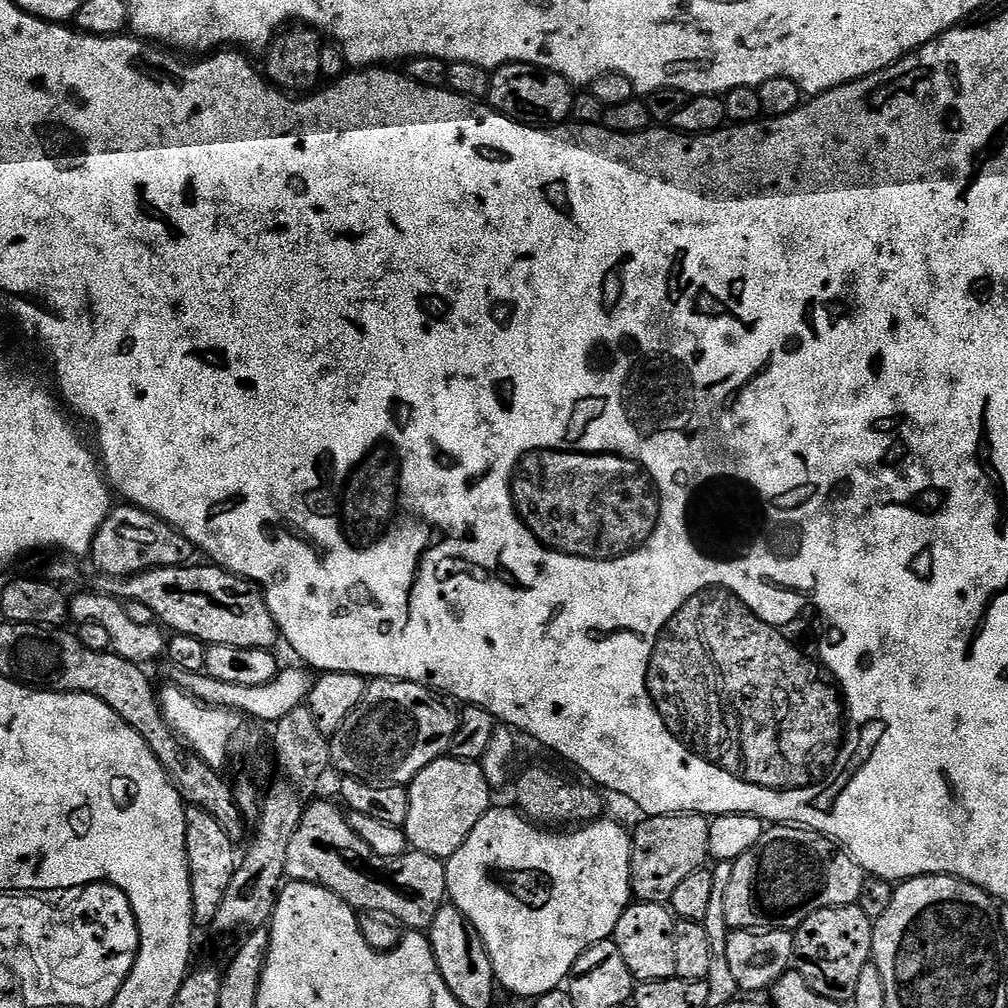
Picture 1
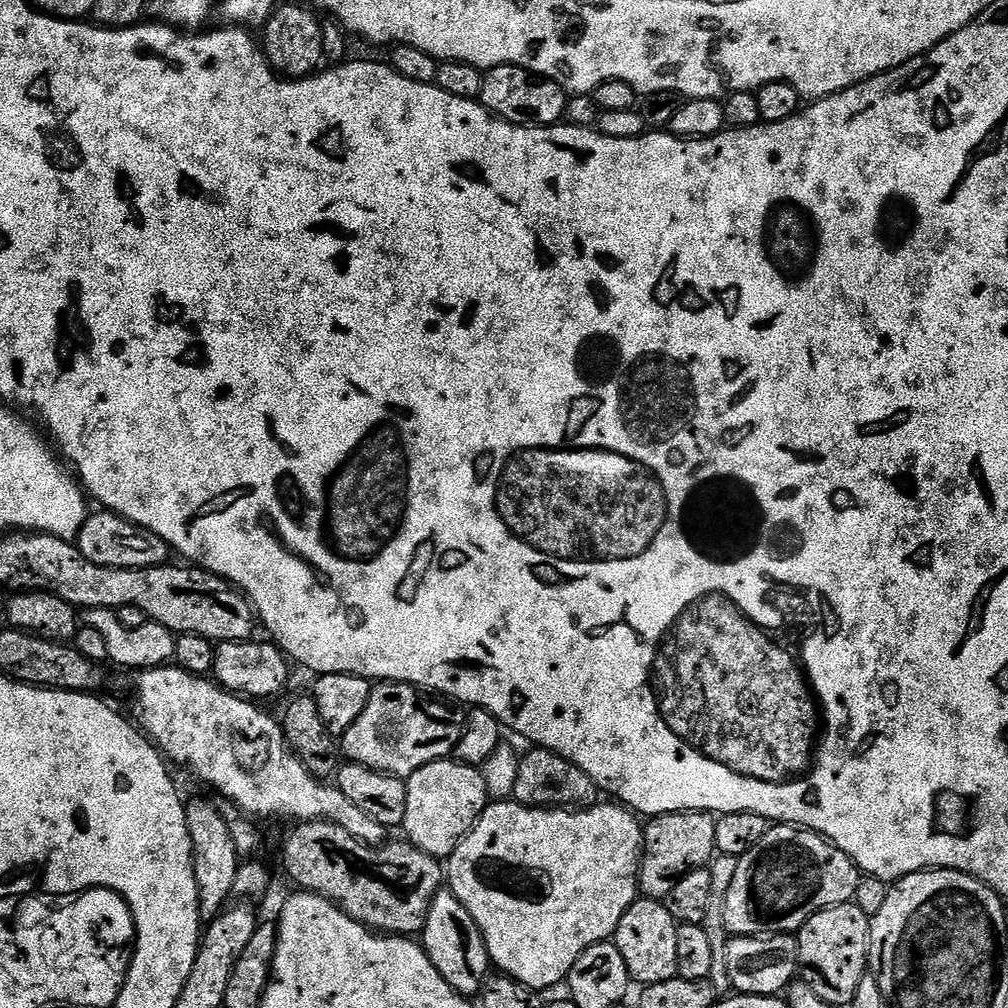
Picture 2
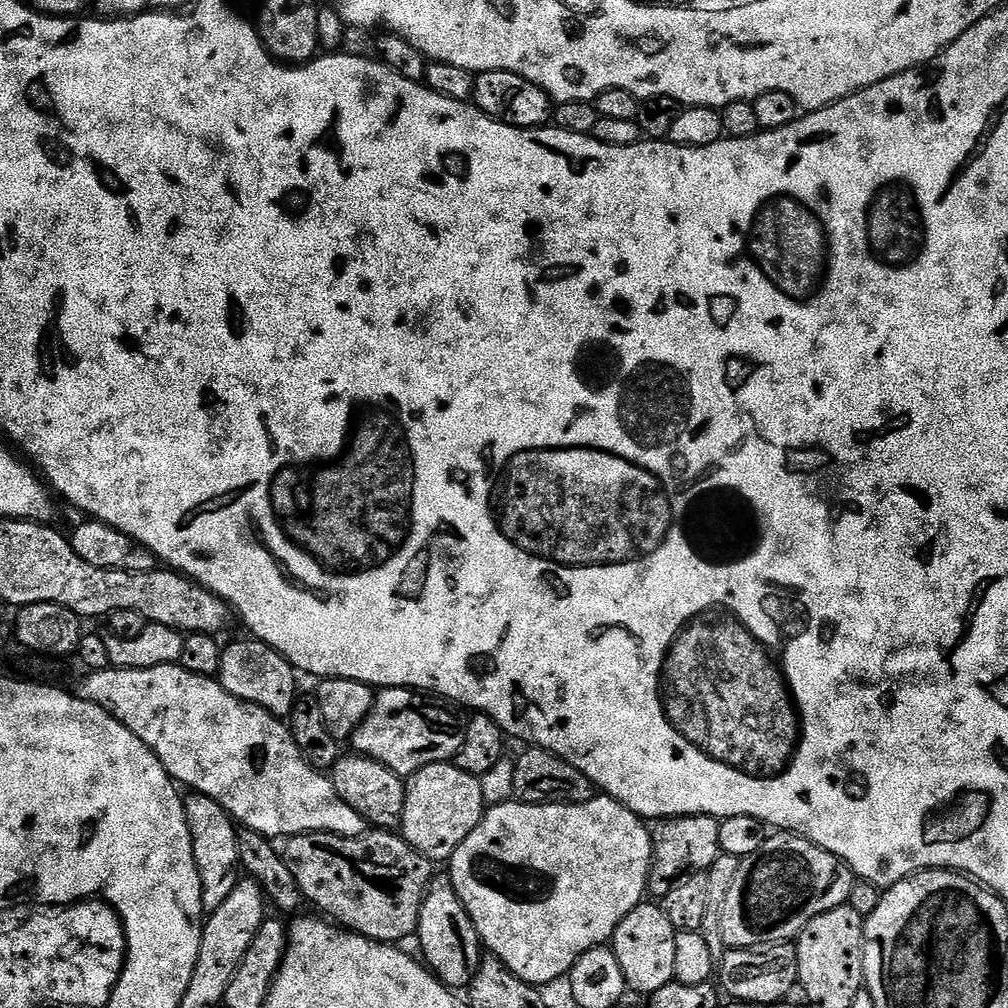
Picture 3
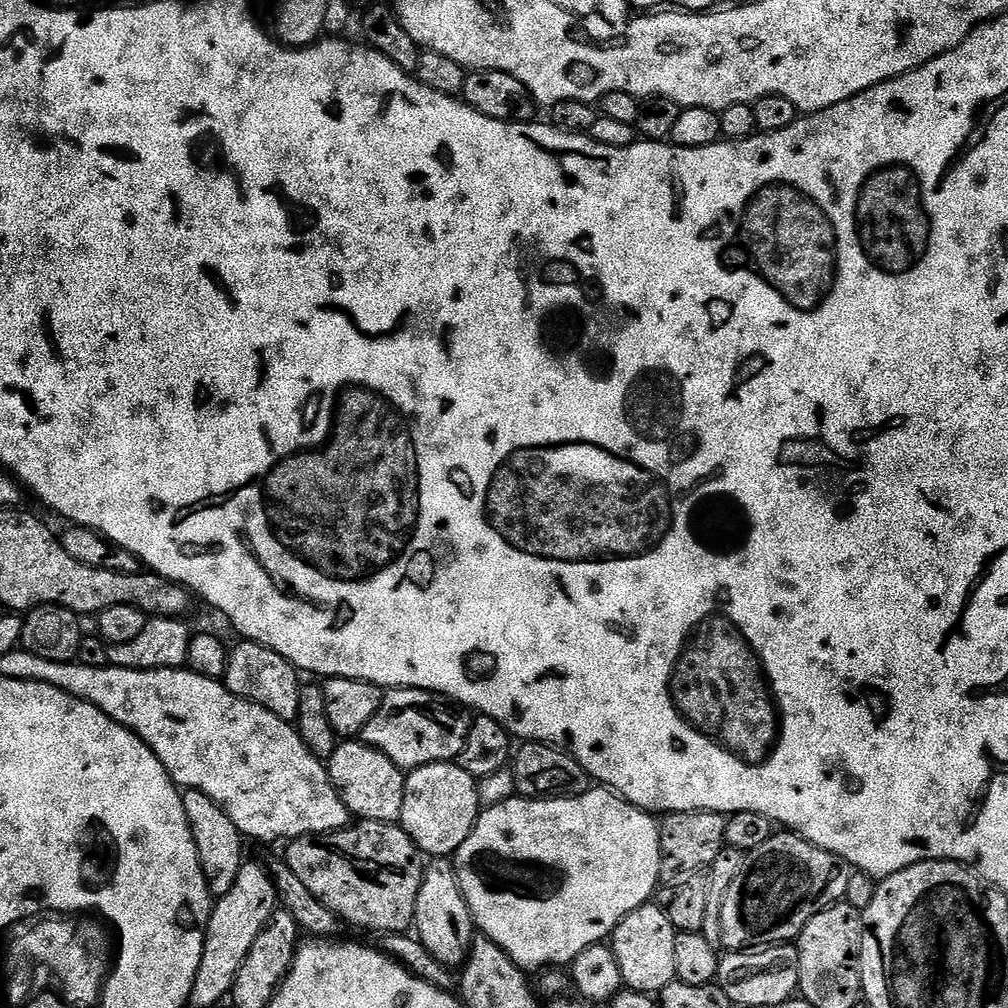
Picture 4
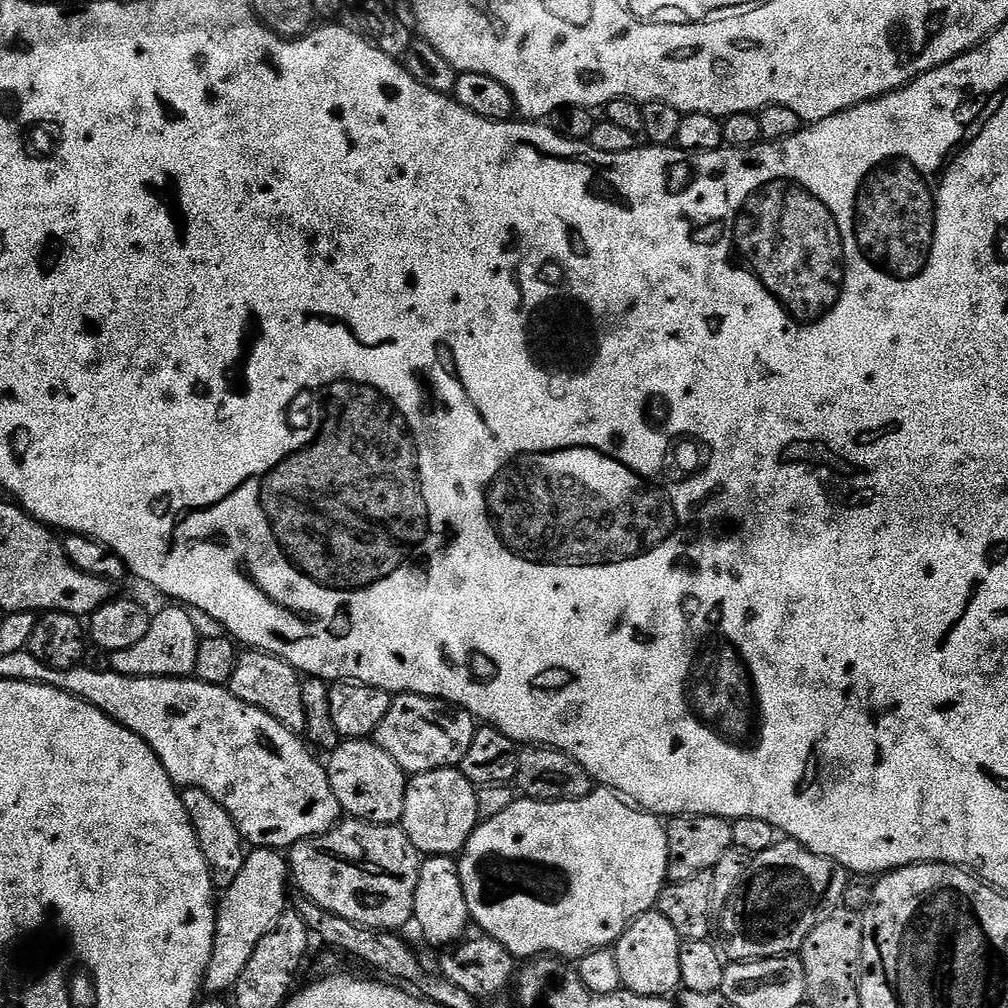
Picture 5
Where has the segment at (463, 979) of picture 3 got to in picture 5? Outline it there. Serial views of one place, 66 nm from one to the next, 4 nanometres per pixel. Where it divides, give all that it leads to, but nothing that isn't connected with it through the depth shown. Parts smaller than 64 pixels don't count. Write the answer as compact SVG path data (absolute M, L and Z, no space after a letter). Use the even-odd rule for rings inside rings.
M430 856L421 863L412 914L415 927L420 927L421 934L432 944L452 946L464 939L470 928L470 917L462 890L460 865L453 857Z

